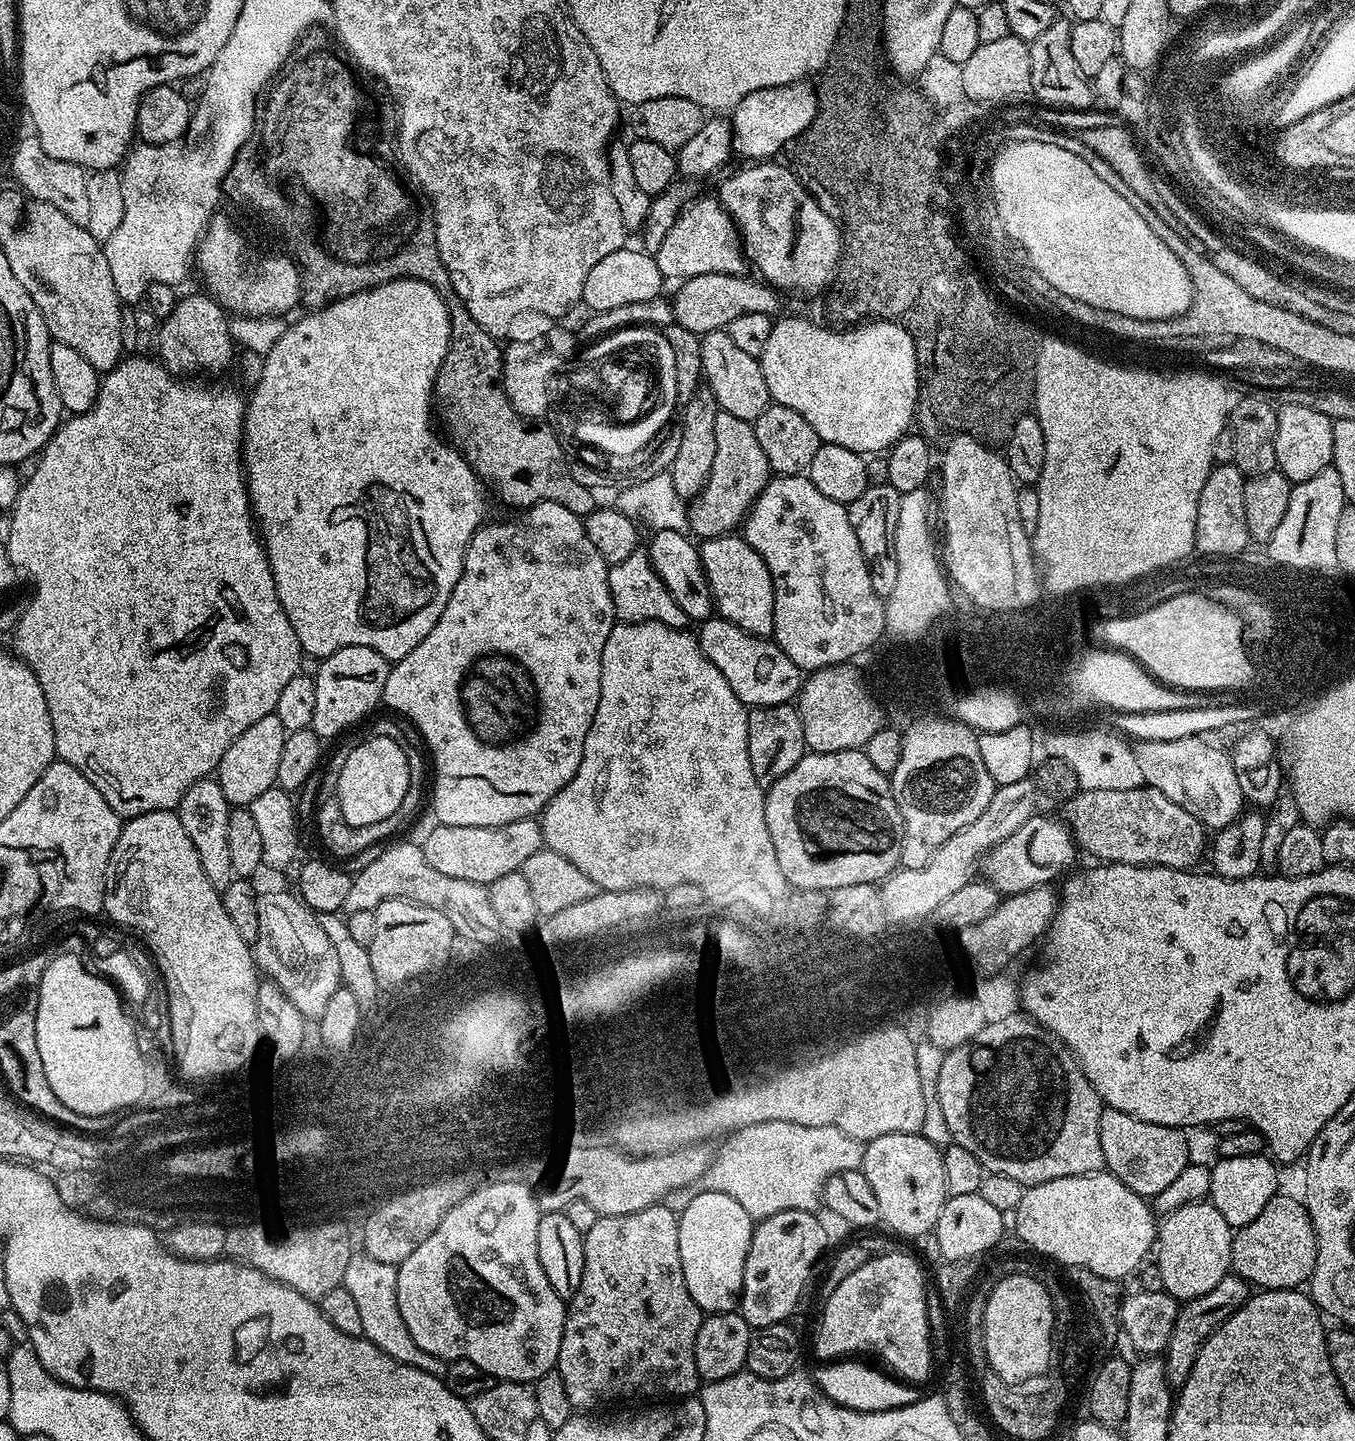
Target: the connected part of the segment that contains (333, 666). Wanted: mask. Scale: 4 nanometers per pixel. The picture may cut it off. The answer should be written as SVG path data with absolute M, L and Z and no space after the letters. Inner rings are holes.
M346 646L342 650L331 652L330 655L323 657L319 664L320 669L314 672L316 693L311 729L320 736L321 741L328 742L334 739L343 728L358 723L375 704L379 705L383 701L390 661L382 654L378 654L378 650L370 650L370 646Z

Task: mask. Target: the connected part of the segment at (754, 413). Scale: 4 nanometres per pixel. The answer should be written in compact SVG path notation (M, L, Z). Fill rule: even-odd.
M727 330L703 333L700 349L704 367L702 376L716 398L719 411L734 414L734 418L755 422L770 403L766 378L762 374L759 359L746 354L746 350L742 350L734 342L734 338L730 338Z

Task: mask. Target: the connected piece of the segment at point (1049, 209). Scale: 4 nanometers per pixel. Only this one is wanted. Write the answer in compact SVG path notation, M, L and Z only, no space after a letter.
M1013 140L1005 145L1005 148L990 160L990 166L992 180L996 180L996 200L1000 212L1004 212L1006 230L1012 232L1015 240L1020 240L1023 248L1028 248L1032 260L1036 260L1037 270L1044 272L1044 277L1052 280L1052 285L1064 288L1064 292L1069 292L1071 296L1080 296L1080 300L1086 301L1086 308L1093 304L1104 304L1104 308L1116 308L1116 312L1132 312L1132 316L1172 316L1172 312L1180 312L1180 308L1188 304L1188 276L1184 276L1184 268L1180 268L1180 264L1172 260L1172 252L1168 252L1168 248L1164 248L1164 244L1160 244L1160 240L1156 240L1156 236L1152 236L1152 232L1144 228L1144 220L1140 220L1140 216L1136 216L1136 212L1132 212L1132 208L1128 208L1128 204L1124 204L1124 200L1116 196L1116 192L1112 192L1111 186L1106 186L1106 182L1102 182L1102 178L1091 164L1078 158L1078 154L1070 154L1070 150L1063 146L1048 148L1045 142Z

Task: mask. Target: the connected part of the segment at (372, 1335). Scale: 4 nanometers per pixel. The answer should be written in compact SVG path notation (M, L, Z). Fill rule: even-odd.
M367 1254L353 1255L350 1266L346 1266L346 1274L342 1287L354 1297L358 1306L359 1317L362 1318L363 1339L382 1349L386 1355L402 1362L404 1365L414 1366L416 1369L426 1370L427 1373L438 1377L445 1377L449 1363L436 1355L426 1354L412 1338L410 1330L406 1330L406 1322L402 1322L402 1314L398 1310L398 1278L397 1265L378 1262Z

